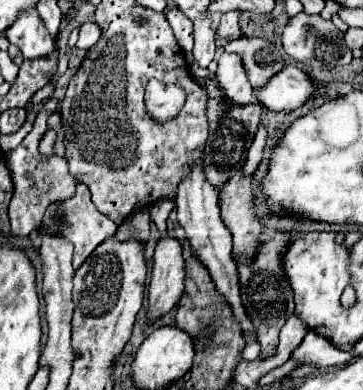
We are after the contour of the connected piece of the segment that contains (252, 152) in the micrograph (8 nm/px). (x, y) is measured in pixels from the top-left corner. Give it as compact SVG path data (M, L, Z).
M262 120L262 122L260 122L260 128L258 128L258 132L256 132L256 138L254 138L254 142L252 142L250 150L248 150L248 160L246 160L244 170L254 172L254 170L258 168L258 164L260 164L260 160L262 160L262 154L264 154L264 148L266 148L266 136L268 136L268 130L266 130L266 124L264 124L264 120Z

